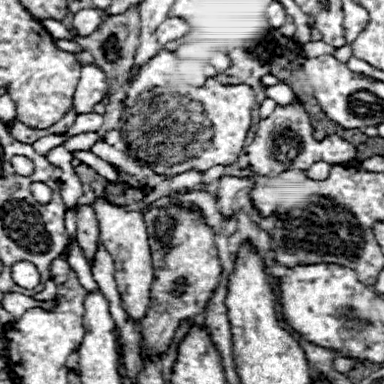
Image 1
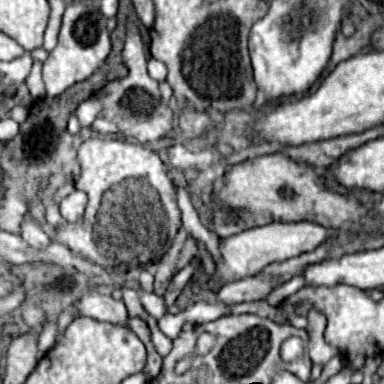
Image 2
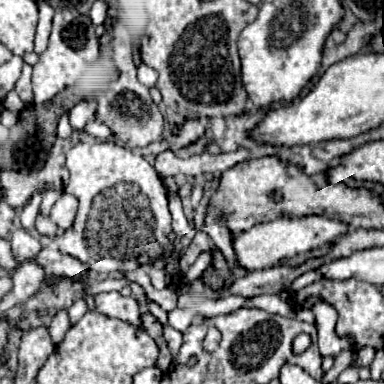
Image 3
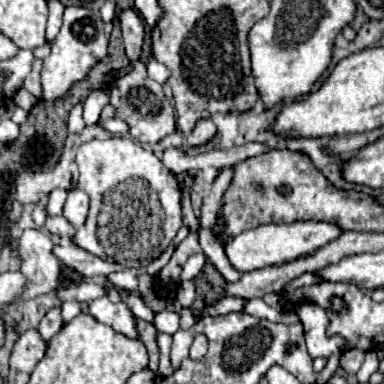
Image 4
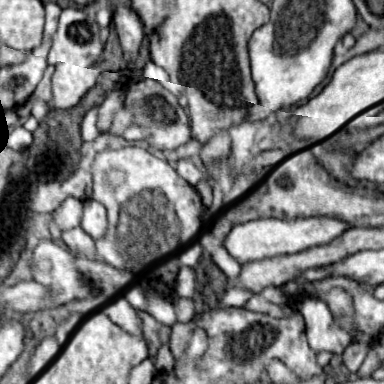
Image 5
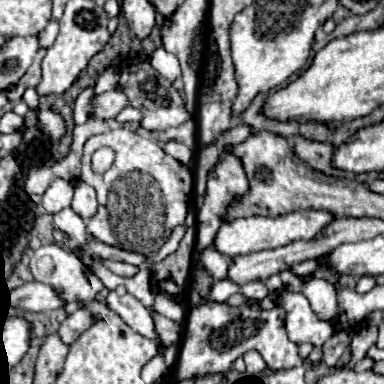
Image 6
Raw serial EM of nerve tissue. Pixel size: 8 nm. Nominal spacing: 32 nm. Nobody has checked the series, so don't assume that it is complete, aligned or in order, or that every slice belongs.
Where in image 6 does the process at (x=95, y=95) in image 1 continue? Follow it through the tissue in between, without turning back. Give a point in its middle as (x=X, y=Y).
(x=136, y=316)

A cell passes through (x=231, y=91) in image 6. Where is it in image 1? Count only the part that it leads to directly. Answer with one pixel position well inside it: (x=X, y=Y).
(x=333, y=221)

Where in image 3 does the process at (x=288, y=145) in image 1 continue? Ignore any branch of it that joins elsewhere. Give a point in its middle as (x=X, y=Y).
(x=127, y=107)

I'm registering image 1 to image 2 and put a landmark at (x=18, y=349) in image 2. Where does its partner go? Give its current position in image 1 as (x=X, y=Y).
(x=54, y=2)

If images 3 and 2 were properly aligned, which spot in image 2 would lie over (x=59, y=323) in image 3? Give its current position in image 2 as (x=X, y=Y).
(x=49, y=328)

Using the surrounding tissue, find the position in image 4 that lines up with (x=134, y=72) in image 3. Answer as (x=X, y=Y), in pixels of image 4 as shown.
(x=144, y=67)

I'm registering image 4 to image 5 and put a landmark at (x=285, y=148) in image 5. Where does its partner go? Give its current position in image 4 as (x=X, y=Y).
(x=271, y=139)

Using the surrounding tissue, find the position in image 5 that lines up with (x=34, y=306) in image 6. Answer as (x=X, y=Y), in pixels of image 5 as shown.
(x=31, y=306)

